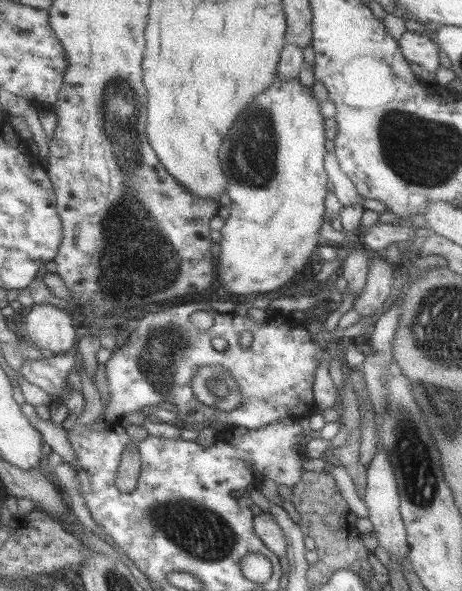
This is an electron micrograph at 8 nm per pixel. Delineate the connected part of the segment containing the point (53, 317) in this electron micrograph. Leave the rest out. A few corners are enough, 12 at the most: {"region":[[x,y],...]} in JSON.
{"region":[[51,302],[35,303],[23,335],[49,354],[77,343],[75,316]]}

